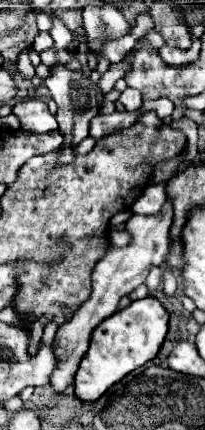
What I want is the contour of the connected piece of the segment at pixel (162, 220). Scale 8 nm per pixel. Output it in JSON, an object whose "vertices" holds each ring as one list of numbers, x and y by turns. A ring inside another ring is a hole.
{"vertices":[[168,198,158,214,132,216,126,222,126,230,132,236,130,244,126,248,110,246,106,256,96,264,96,268,92,272,92,294,90,294,90,298,56,332,56,348,58,348,60,358,58,358,58,368,50,376,50,384,52,384,54,392,64,392,74,382,74,374,78,370,82,356,88,350,90,336,92,336,94,328,118,310,120,298,128,296,132,290,136,290,140,284,144,284,144,280,150,272,150,266,154,266,154,264,160,266,164,262,164,256,170,250,170,224,172,224,172,208,170,208,170,198]]}

